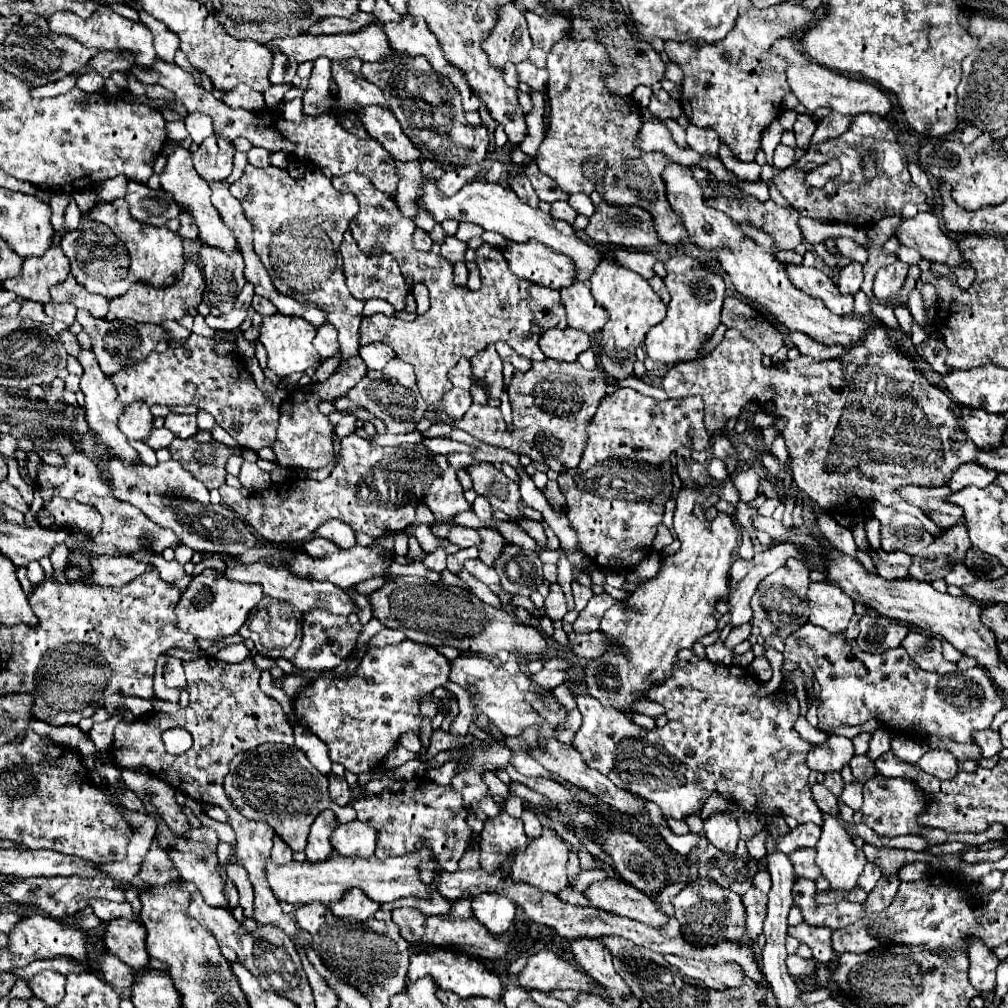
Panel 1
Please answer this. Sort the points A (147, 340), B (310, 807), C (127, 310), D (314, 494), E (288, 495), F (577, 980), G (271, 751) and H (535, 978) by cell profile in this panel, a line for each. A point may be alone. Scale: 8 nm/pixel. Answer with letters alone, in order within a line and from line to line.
A
B G
C
D E
F H

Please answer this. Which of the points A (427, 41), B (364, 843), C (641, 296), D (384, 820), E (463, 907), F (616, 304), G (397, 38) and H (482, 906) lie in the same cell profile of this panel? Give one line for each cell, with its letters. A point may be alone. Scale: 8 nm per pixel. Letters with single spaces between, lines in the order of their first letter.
A G
B
C F
D
E
H

